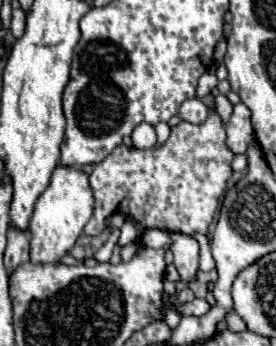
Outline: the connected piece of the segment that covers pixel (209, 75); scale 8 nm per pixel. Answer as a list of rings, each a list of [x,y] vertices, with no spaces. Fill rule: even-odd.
[[[208,70],[208,72],[204,72],[204,74],[200,76],[200,80],[198,80],[198,88],[196,88],[196,94],[200,94],[200,96],[208,96],[210,90],[216,88],[216,84],[218,84],[216,72],[214,72],[214,70]]]

